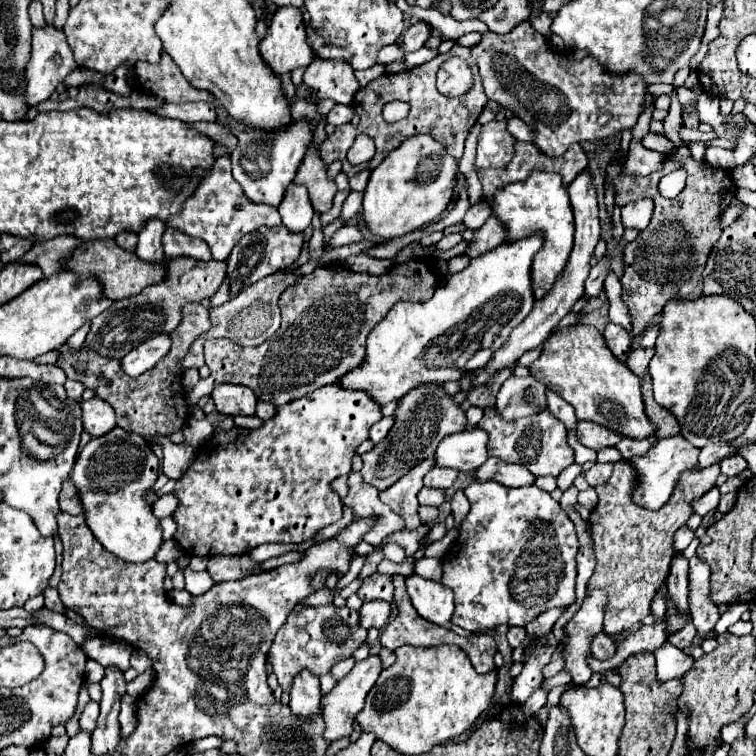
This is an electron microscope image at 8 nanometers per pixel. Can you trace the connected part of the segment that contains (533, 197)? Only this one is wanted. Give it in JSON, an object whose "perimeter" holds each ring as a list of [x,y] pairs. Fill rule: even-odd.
{"perimeter":[[[532,173],[524,183],[512,183],[496,191],[492,203],[494,215],[508,227],[506,241],[522,239],[522,235],[530,235],[534,231],[544,231],[544,247],[536,253],[532,263],[532,287],[538,299],[544,297],[554,283],[564,273],[564,265],[568,265],[572,247],[574,247],[574,227],[572,227],[572,207],[568,199],[568,191],[562,185],[560,175],[556,173]]]}

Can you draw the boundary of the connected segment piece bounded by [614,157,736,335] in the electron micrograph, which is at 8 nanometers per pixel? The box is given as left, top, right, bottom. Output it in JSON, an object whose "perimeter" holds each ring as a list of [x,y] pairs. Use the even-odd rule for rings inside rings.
{"perimeter":[[[692,157],[684,161],[666,159],[660,171],[646,177],[638,175],[618,175],[614,179],[616,195],[614,204],[620,207],[632,199],[650,197],[654,199],[654,213],[650,225],[636,237],[634,243],[624,247],[624,277],[622,277],[622,299],[630,309],[634,335],[640,335],[646,325],[662,311],[668,299],[696,299],[702,295],[702,271],[710,249],[720,239],[718,219],[728,209],[734,199],[734,183],[728,179],[724,169],[714,169],[706,161],[694,161]],[[674,169],[686,169],[686,187],[674,197],[666,199],[658,191],[658,183],[664,175]]]}

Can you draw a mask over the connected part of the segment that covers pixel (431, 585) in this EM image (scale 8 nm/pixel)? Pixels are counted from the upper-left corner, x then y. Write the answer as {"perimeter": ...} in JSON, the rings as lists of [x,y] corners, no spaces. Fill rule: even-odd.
{"perimeter":[[[420,575],[406,577],[406,589],[414,609],[426,621],[436,625],[448,625],[454,613],[454,591],[444,587],[440,581],[424,579]]]}

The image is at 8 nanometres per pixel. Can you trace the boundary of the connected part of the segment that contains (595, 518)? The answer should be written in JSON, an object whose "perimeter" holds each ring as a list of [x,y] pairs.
{"perimeter":[[[628,461],[614,463],[614,473],[608,483],[596,489],[598,505],[588,519],[596,553],[596,569],[588,581],[586,591],[602,589],[608,595],[608,603],[604,607],[606,635],[620,635],[636,627],[646,615],[650,615],[650,603],[670,573],[670,561],[674,557],[672,535],[682,525],[686,525],[688,517],[692,515],[692,499],[712,489],[718,475],[718,463],[700,471],[686,469],[684,473],[680,473],[672,497],[658,511],[650,511],[632,501],[632,491],[636,489],[638,479],[636,469]]]}

